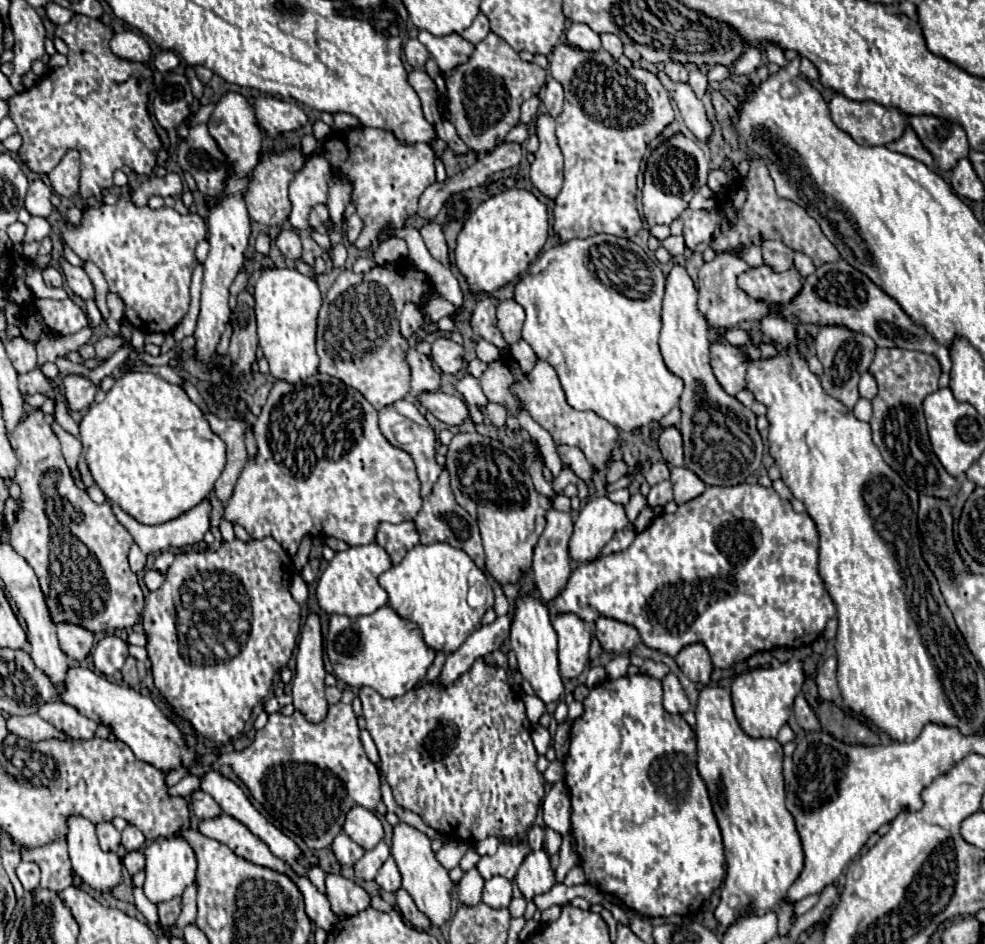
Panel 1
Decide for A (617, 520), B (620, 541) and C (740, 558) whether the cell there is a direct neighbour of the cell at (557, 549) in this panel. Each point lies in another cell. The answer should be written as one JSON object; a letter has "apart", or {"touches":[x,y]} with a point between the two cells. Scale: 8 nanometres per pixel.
{"A":{"touches":[568,544]},"B":"apart","C":{"touches":[564,586]}}

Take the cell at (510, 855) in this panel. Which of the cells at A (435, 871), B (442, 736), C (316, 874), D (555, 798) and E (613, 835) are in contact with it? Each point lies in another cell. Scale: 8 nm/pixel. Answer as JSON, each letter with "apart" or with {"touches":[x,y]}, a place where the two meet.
{"A":"apart","B":{"touches":[509,840]},"C":"apart","D":"apart","E":"apart"}

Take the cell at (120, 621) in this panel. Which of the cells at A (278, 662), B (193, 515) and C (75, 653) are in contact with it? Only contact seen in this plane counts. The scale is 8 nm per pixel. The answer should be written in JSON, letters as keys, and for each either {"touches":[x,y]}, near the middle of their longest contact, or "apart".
{"A":{"touches":[141,611]},"B":{"touches":[120,522]},"C":{"touches":[78,625]}}

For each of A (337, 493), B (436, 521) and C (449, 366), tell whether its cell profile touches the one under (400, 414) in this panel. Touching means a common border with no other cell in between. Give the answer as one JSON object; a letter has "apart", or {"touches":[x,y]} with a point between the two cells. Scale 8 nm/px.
{"A":{"touches":[400,449]},"B":{"touches":[433,483]},"C":"apart"}

